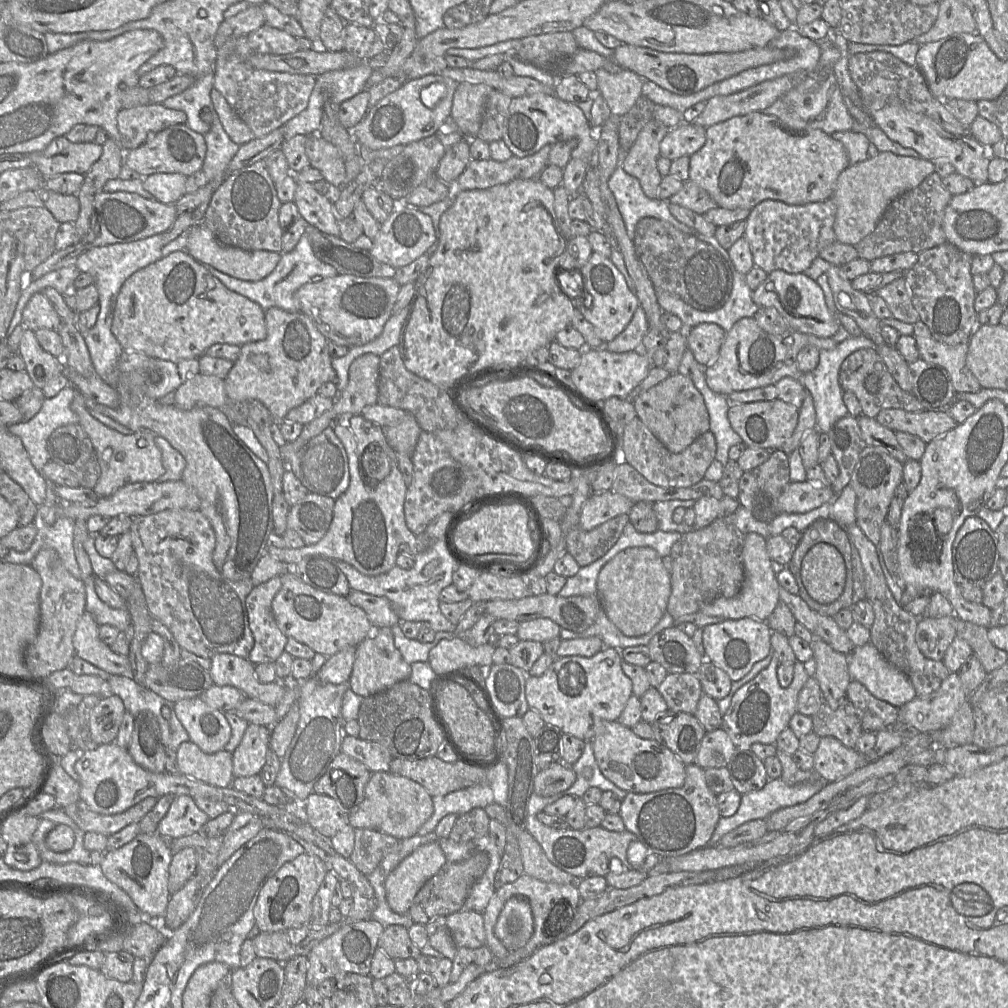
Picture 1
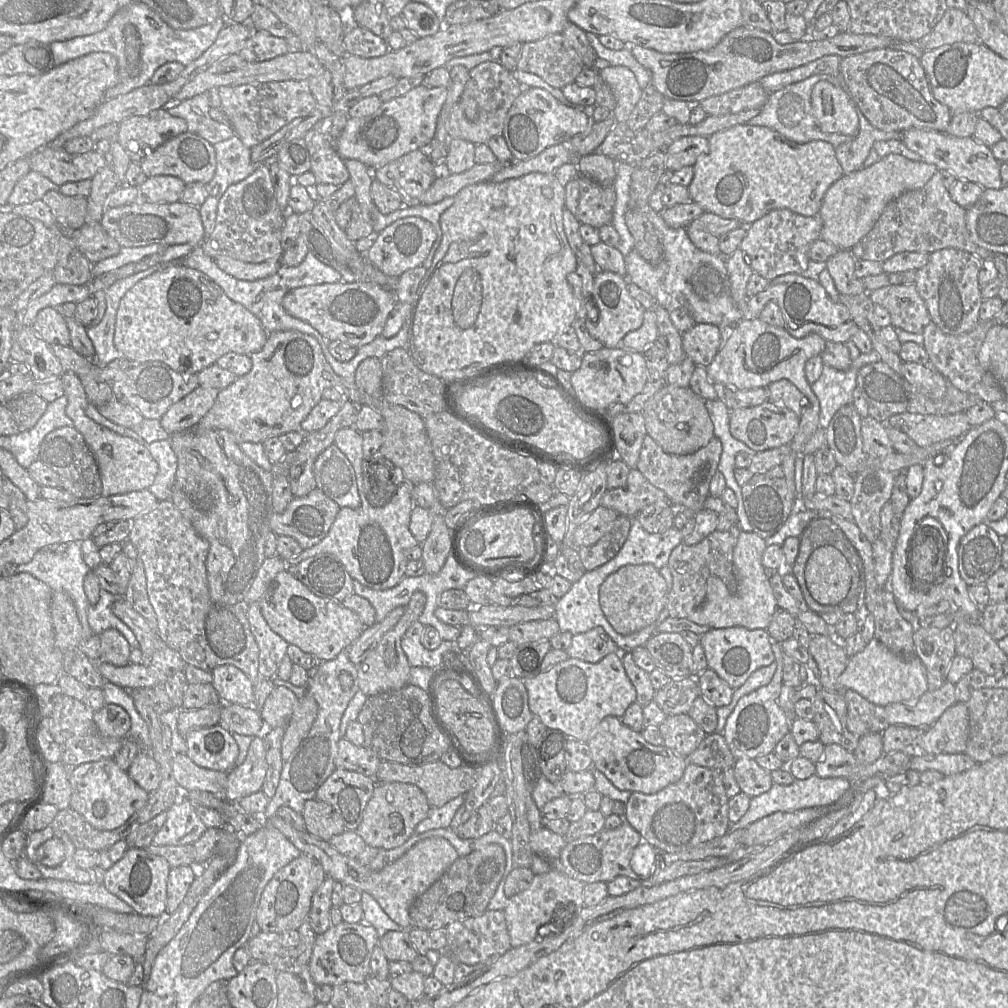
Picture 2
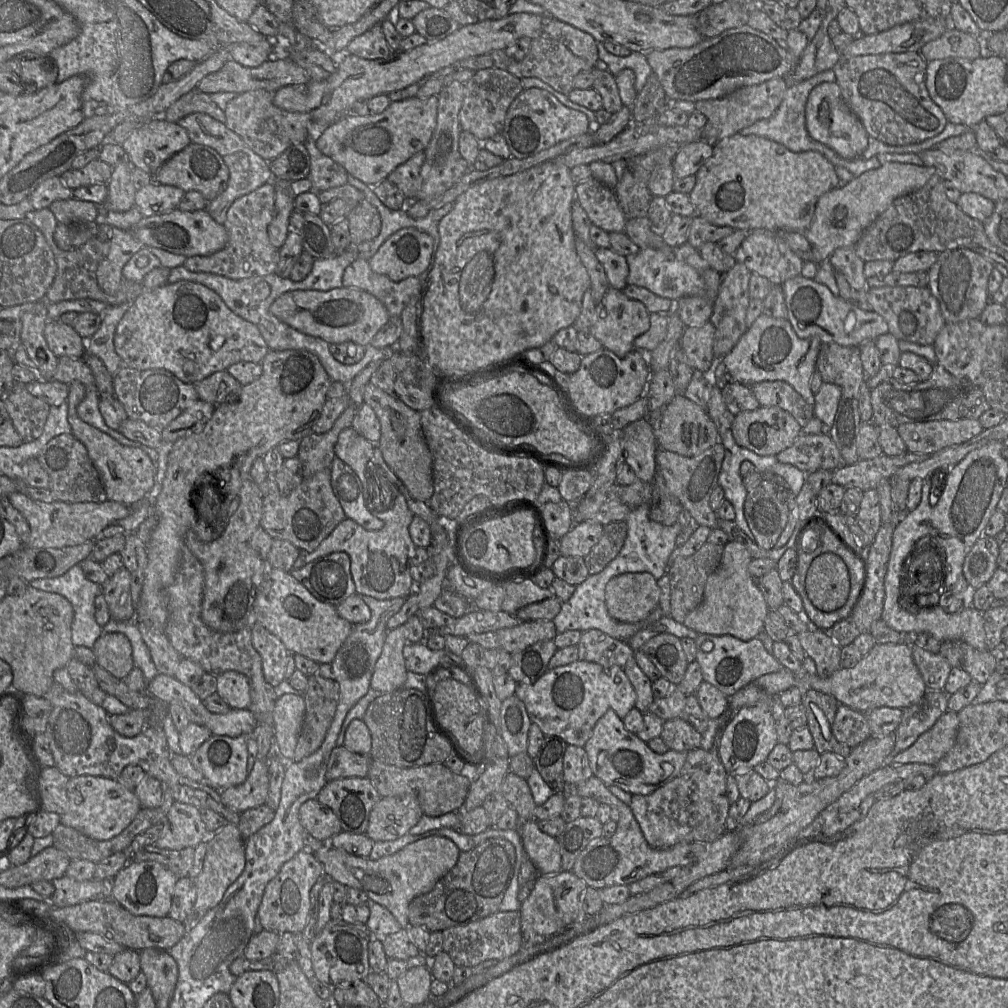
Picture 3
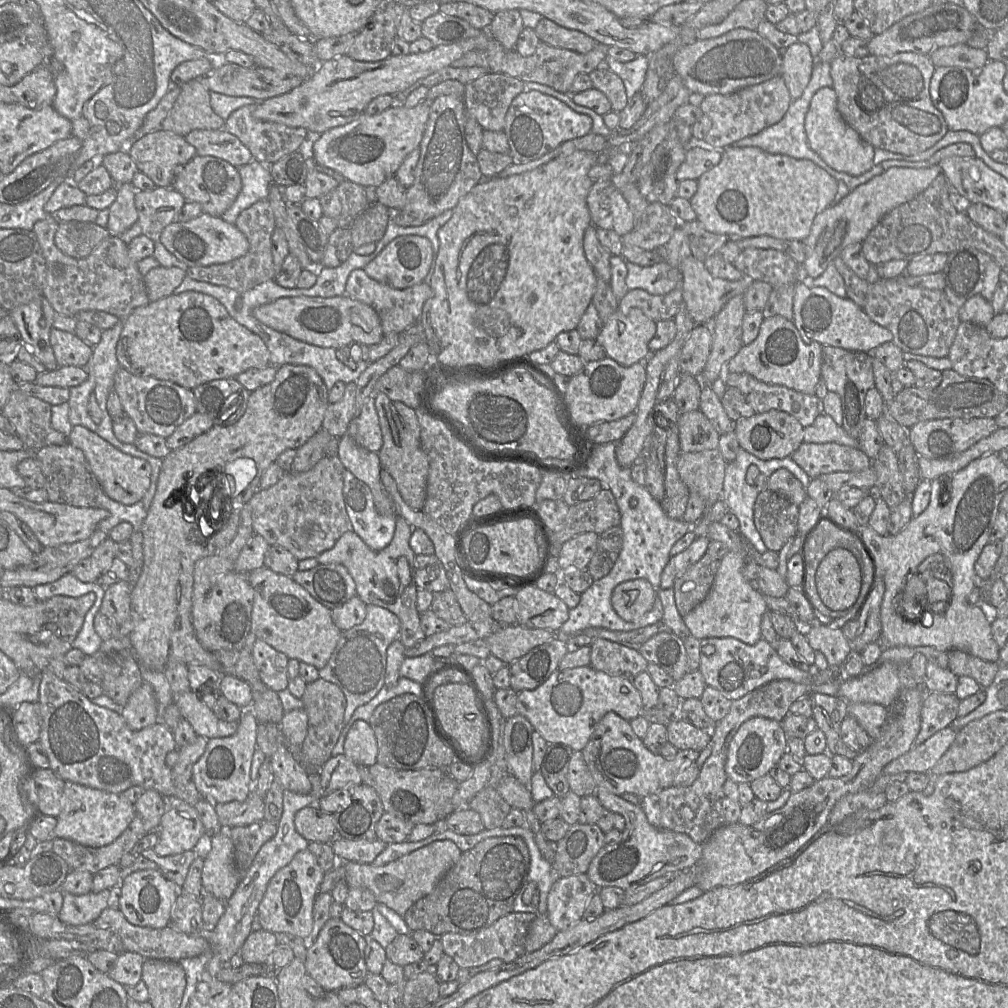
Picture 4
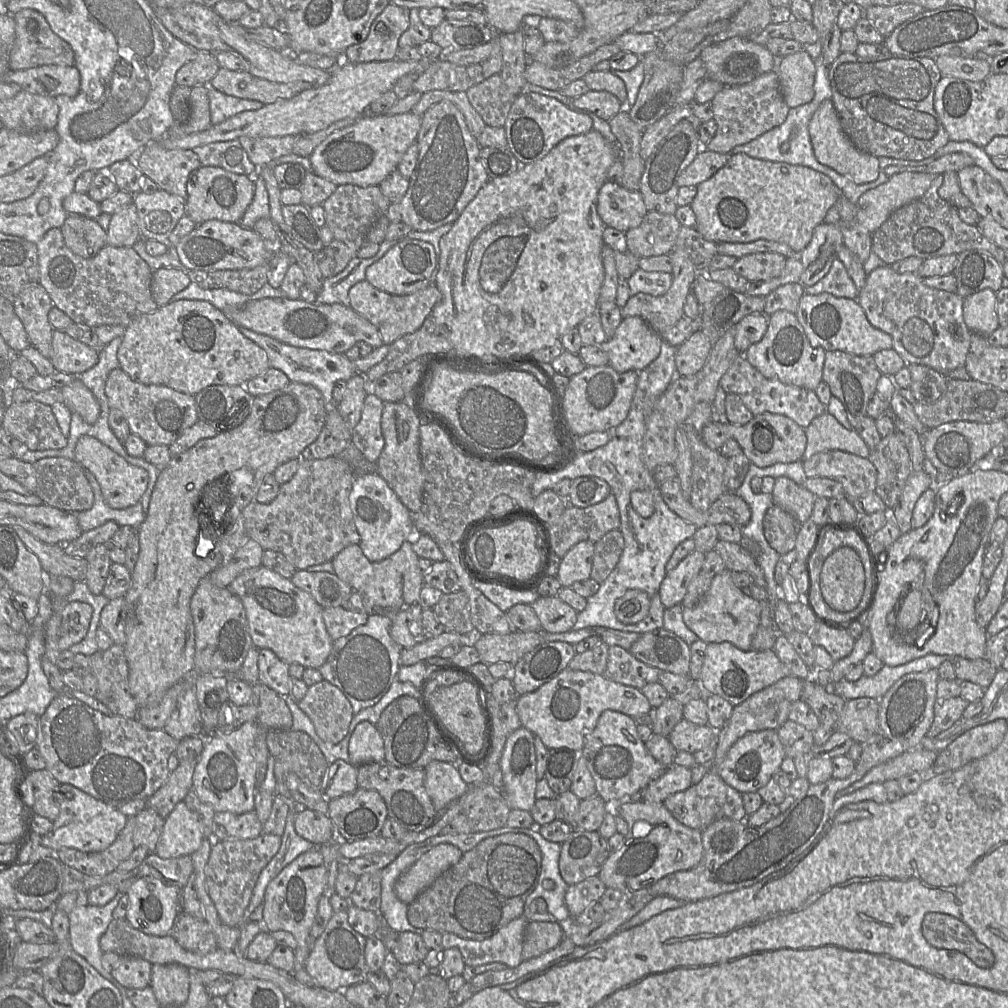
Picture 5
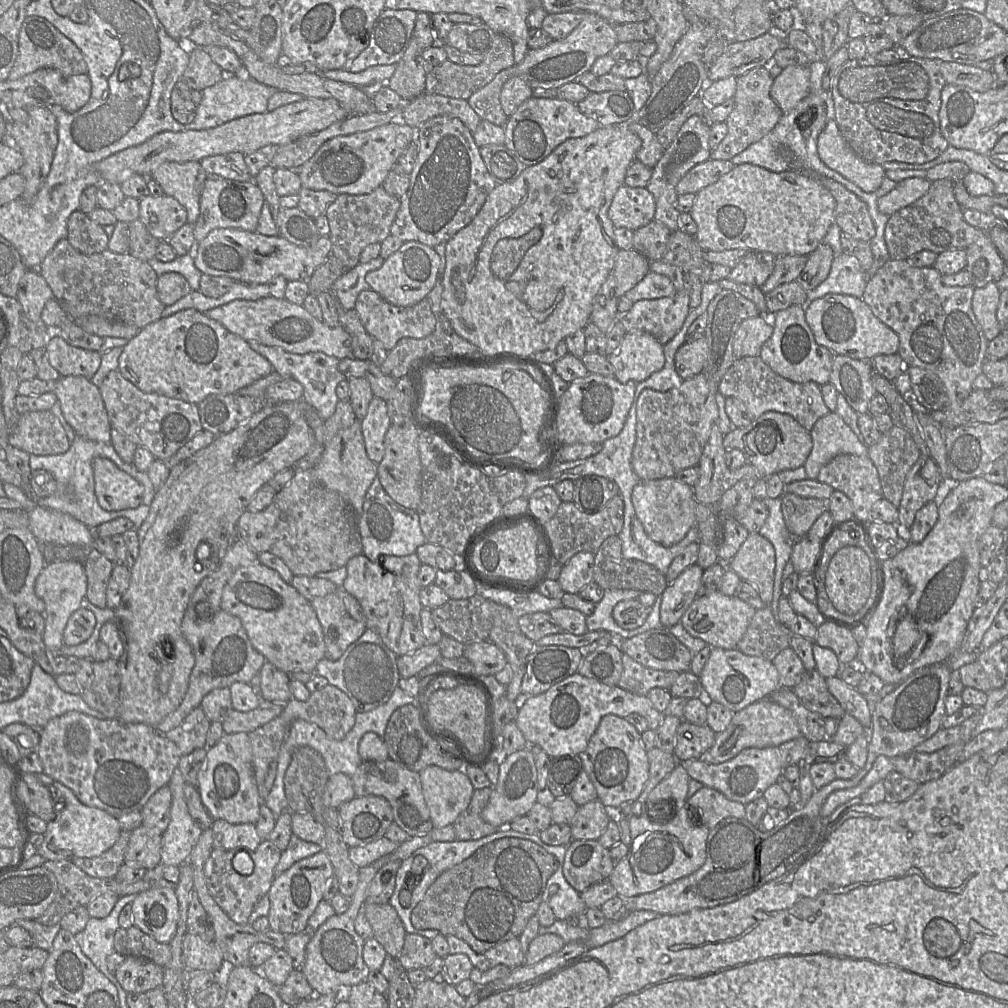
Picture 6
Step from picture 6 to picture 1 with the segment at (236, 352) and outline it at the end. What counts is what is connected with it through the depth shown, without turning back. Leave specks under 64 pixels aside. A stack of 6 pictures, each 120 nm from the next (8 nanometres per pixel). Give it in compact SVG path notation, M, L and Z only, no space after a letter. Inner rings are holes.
M176 251L136 271L122 285L111 331L124 351L179 362L198 359L214 344L241 347L267 336L265 311L226 288L185 251Z

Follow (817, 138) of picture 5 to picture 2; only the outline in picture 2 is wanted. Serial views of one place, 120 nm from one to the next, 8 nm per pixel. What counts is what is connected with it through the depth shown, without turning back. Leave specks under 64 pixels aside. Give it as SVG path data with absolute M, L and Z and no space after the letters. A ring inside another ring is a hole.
M819 81L813 87L811 105L814 120L821 131L852 137L858 134L857 108L842 86Z

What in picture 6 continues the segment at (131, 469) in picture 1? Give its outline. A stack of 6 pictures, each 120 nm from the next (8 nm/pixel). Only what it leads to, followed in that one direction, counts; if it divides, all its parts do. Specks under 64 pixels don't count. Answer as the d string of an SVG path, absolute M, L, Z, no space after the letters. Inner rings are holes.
M96 457L92 460L92 468L96 498L104 510L134 509L143 503L143 485L111 460Z

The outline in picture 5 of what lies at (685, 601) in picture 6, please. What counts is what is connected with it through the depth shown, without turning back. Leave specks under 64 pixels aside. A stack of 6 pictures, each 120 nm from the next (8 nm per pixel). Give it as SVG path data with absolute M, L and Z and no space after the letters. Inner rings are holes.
M694 550L672 571L666 573L658 591L658 595L665 608L681 604L690 582L702 570L705 558L705 553Z

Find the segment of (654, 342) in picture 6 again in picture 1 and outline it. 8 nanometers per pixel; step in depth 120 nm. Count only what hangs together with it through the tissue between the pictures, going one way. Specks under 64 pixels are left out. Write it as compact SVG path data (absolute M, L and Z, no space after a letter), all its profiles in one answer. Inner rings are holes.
M593 252L587 263L580 269L583 276L585 295L585 306L581 305L579 311L585 319L595 328L596 334L604 343L614 340L631 322L632 317L640 305L638 298L632 293L622 273L617 269L610 258L606 258L597 252Z

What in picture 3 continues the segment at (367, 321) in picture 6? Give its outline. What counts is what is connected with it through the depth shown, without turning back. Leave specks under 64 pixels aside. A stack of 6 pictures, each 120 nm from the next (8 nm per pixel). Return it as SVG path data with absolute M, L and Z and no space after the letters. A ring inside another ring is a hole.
M357 258L346 267L342 277L343 287L357 288L376 297L387 309L390 317L400 317L410 301L418 301L422 281L417 276L395 282L374 272L369 262Z

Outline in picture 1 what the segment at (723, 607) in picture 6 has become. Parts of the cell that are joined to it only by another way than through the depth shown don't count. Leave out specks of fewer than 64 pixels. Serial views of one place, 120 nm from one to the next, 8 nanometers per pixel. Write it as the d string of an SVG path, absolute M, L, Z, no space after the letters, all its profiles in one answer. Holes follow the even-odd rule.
M750 532L745 534L742 551L744 580L739 593L732 598L717 597L701 607L700 611L707 616L716 616L724 620L754 618L766 621L777 606L779 598L779 583L772 568L772 560L767 553L766 539L761 535Z

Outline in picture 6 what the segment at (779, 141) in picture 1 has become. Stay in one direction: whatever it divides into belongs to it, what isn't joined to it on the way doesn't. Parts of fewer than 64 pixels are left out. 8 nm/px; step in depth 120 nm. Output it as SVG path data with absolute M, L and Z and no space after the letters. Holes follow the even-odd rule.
M744 163L735 165L715 183L696 193L690 215L697 225L695 239L704 251L724 251L744 248L751 252L770 252L776 257L812 253L823 241L835 222L836 202L823 185L800 170L773 172Z

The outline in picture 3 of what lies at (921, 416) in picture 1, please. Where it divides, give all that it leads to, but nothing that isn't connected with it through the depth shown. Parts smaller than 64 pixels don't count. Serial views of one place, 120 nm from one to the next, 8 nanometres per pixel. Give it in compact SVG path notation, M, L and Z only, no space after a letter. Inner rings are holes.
M978 419L904 423L896 429L911 453L937 452L964 443L984 430Z

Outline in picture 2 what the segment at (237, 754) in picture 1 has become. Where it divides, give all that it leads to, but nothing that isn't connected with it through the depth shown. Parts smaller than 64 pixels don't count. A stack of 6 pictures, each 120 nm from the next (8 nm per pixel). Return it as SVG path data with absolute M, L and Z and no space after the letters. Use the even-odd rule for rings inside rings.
M257 735L252 738L244 762L240 765L235 765L235 767L228 772L225 799L230 802L237 802L245 796L262 790L266 772L267 761L264 738L263 735Z

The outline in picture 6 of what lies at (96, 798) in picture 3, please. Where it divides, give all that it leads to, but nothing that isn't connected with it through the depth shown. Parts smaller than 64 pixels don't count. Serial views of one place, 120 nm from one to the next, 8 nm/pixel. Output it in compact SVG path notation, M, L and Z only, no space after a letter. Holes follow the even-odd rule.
M53 780L51 795L55 819L48 822L44 840L37 854L46 860L70 860L74 857L96 857L111 848L121 833L118 819L104 810L81 803L72 790Z

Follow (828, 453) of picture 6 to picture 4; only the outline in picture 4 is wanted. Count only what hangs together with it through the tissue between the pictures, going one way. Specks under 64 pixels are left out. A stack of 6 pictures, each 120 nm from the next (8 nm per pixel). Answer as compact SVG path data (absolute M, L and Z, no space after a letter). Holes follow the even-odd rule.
M825 413L817 416L809 427L804 429L806 443L838 443L845 446L859 448L859 438L851 437L833 418Z

